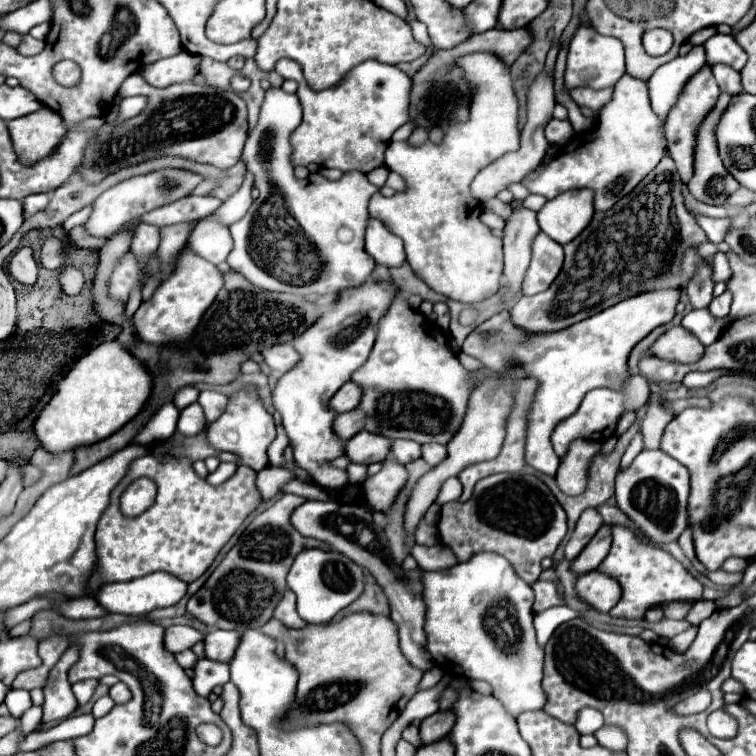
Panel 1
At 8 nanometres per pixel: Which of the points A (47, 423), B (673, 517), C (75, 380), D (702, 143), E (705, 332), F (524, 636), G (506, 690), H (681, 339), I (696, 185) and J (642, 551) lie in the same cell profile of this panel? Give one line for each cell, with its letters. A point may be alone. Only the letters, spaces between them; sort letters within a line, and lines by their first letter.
A C
B
D I
E
F G
H
J

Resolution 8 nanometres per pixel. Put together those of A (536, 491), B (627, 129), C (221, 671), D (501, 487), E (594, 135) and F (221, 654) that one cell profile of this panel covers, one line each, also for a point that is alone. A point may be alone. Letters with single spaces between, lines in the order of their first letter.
A D
B E
C
F

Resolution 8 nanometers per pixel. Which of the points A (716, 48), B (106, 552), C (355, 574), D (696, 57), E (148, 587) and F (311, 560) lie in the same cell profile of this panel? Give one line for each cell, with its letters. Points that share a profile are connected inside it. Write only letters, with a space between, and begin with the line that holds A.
A
B
C F
D
E

